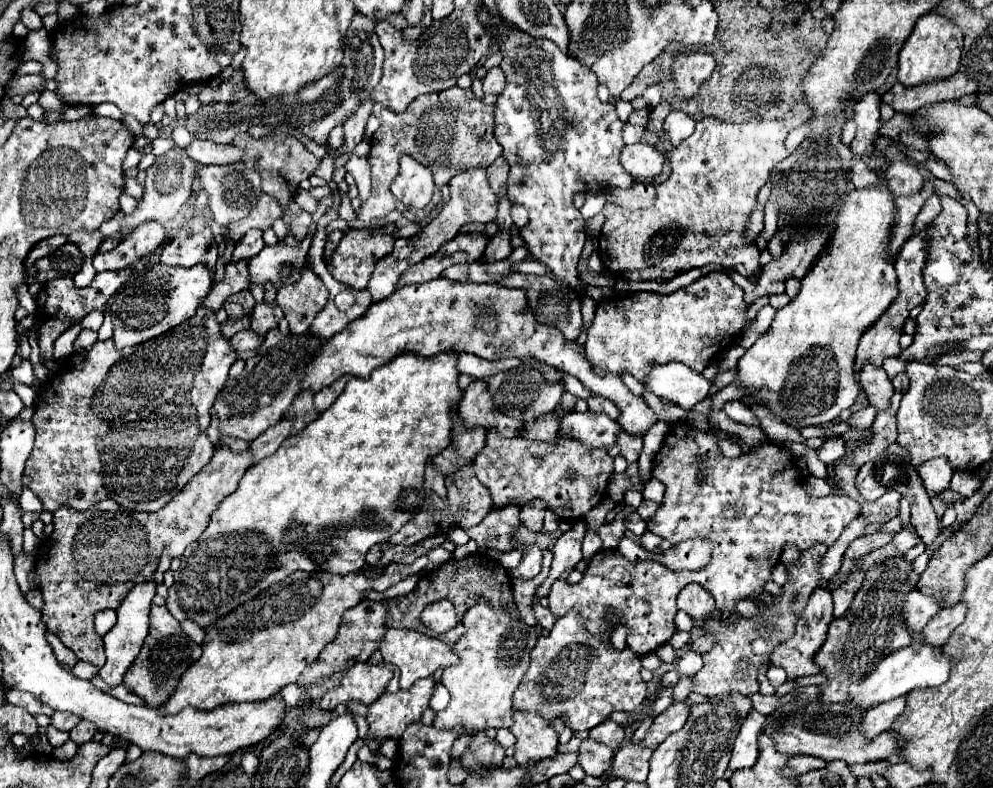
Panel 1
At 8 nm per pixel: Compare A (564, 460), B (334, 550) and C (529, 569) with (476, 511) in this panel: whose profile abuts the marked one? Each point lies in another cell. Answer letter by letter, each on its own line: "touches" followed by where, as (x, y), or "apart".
A: touches (482, 485)
B: touches (410, 520)
C: apart

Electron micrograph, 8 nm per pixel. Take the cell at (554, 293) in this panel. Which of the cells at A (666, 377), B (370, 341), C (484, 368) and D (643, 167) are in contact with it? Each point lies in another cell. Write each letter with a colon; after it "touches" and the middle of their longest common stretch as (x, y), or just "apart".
A: apart
B: touches (534, 312)
C: apart
D: apart

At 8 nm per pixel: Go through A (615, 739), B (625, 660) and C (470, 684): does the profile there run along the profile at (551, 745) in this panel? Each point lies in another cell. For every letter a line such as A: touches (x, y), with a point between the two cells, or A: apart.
A: apart
B: touches (533, 713)
C: touches (512, 719)

